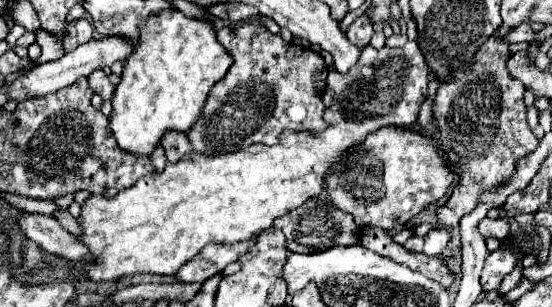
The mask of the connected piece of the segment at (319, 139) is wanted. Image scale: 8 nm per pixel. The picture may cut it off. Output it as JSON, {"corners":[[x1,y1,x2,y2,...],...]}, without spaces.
{"corners":[[408,41,404,47,396,49,386,45,382,49,374,49,366,45,358,65,350,69,348,75,340,75,338,71,328,73,328,89,334,91,334,101,328,109,324,109,328,127,322,133,286,131,282,133,280,143,274,147,256,143,224,155,202,155,190,151,178,163,166,163,162,173,150,173,138,179,136,185,120,191,112,199,92,195,82,205,80,227,84,231,82,241,88,245,96,261,92,265,70,265,76,271,86,273,92,281,114,281,136,273,174,275,208,243,238,243,270,229,276,217,282,217,288,211,300,207,306,199,320,195,330,167,338,163,340,157,358,145,368,133,382,127,410,127,416,123,420,105,428,97,428,65,416,41]]}

